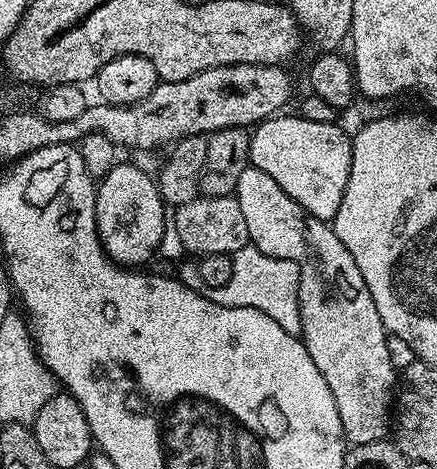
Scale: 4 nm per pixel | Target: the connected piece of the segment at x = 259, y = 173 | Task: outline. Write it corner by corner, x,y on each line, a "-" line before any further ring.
249,165
239,175
239,184
235,195
239,209
243,211
243,220
247,224
249,241
259,248
261,254
269,258
282,258
284,262
293,262
301,275
297,285
297,307
301,317
300,339
304,342
315,368
323,372
331,396
335,396
335,408
339,408
339,424
345,433
345,441
350,447
359,444
380,442
391,430
391,407
395,402
395,370
393,374
393,354
389,351
390,335
383,320
379,320
379,311
375,309
375,300
371,300
371,288
355,264
355,256
347,252
347,244
335,236
332,225
324,218
311,216
267,172

